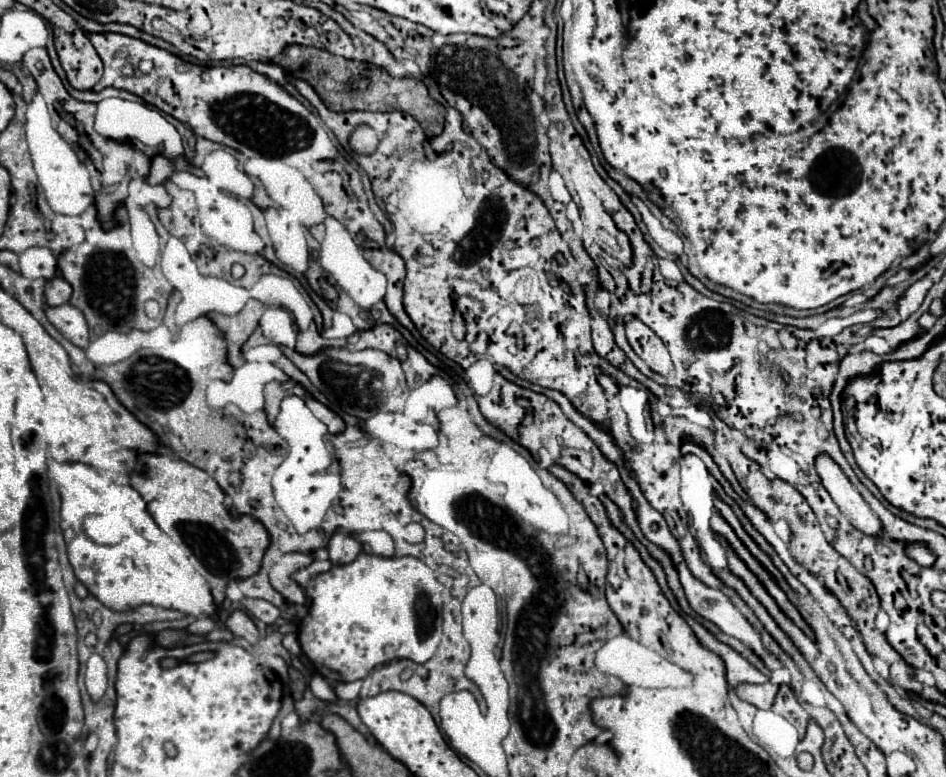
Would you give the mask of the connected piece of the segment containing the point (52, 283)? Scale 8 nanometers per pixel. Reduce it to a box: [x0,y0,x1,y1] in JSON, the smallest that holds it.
[45,278,71,306]

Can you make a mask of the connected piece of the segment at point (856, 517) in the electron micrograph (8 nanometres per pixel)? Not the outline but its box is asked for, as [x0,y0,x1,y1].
[815,454,881,536]

